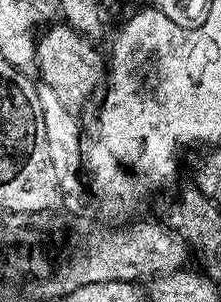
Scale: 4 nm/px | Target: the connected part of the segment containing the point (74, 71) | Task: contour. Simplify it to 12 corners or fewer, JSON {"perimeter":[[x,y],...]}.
{"perimeter":[[64,22],[42,31],[43,84],[77,118],[105,60]]}

